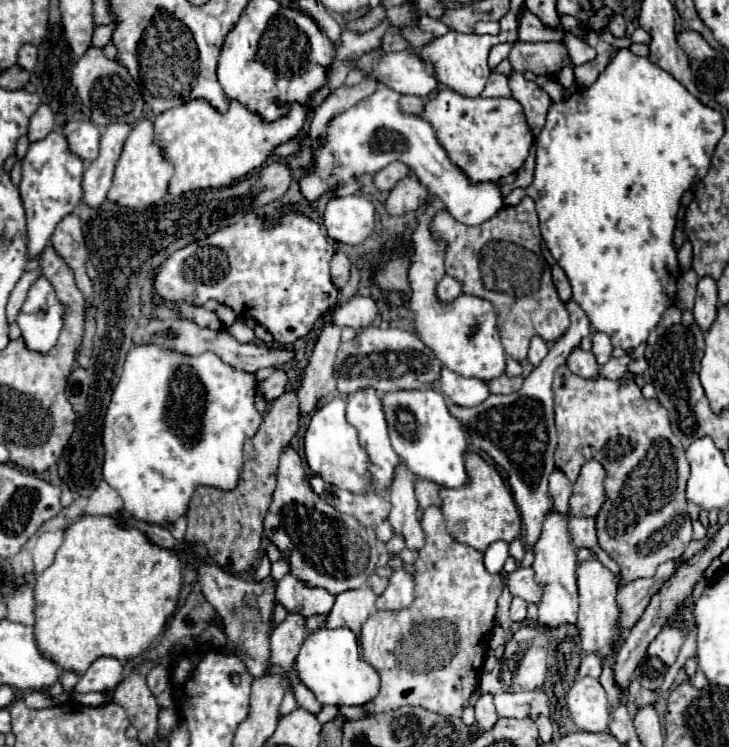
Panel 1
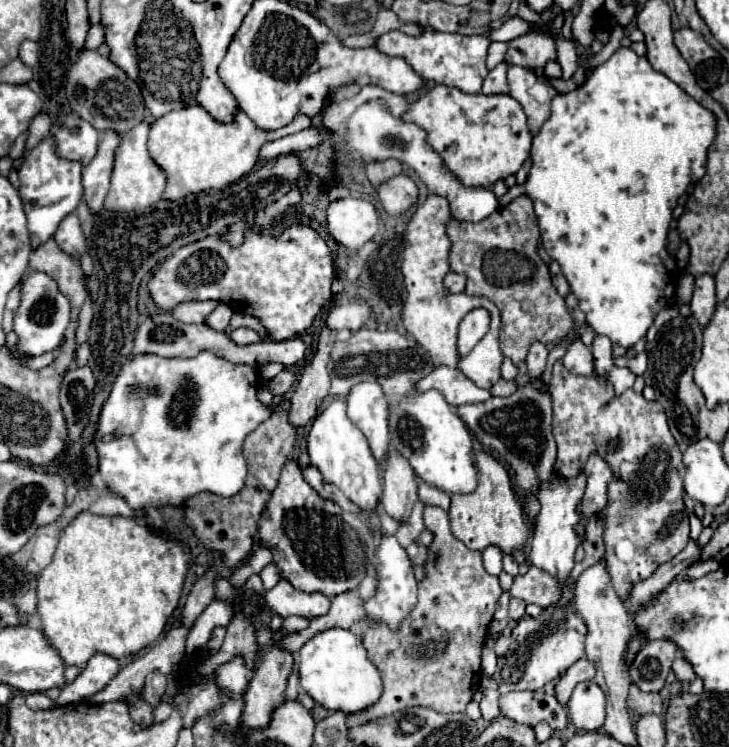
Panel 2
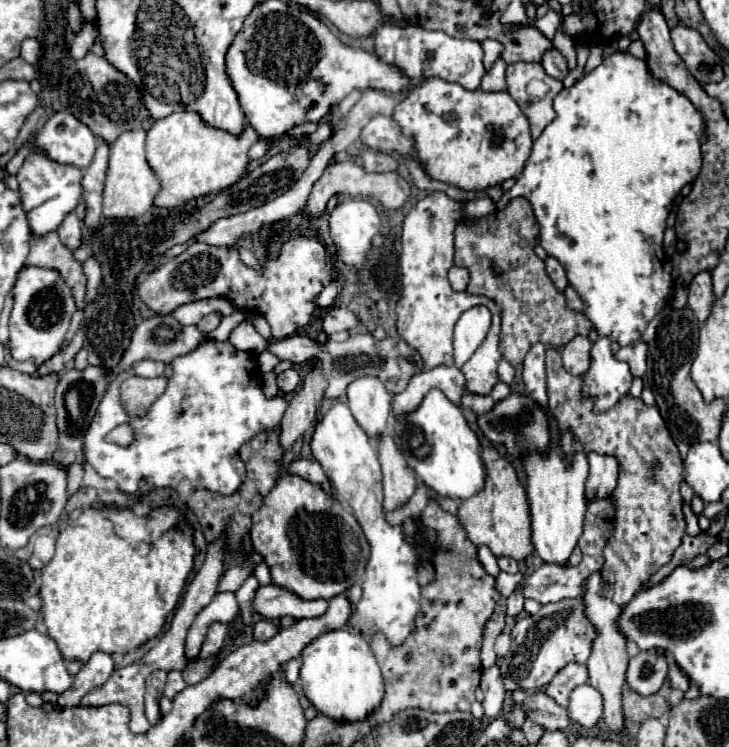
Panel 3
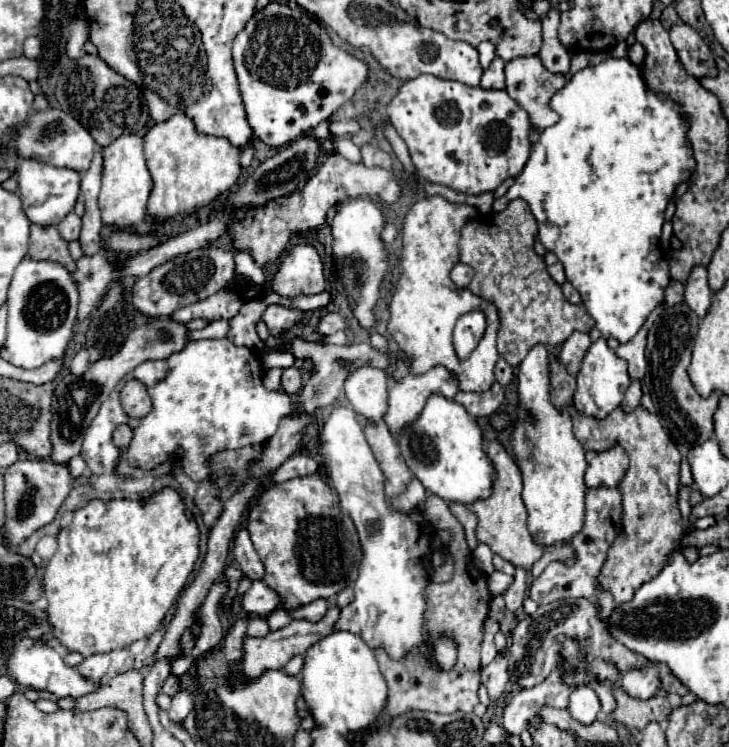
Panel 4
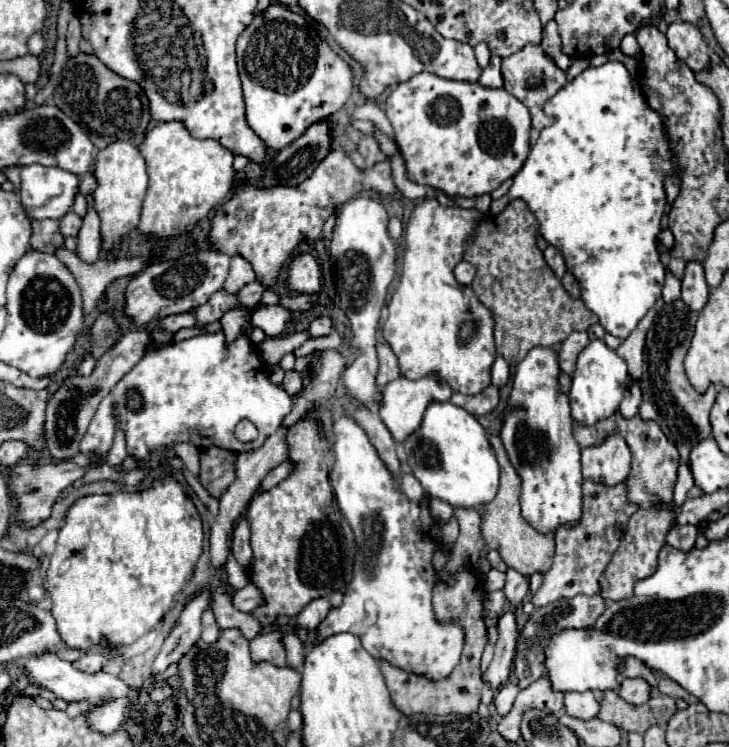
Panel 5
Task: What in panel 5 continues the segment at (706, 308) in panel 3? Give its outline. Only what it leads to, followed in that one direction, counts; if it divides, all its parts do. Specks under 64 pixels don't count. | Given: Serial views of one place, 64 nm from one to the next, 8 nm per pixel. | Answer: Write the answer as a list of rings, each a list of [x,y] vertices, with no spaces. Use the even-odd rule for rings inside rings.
[[[688,262],[682,278],[682,300],[696,312],[708,302],[708,284],[704,280],[704,268],[700,262]]]

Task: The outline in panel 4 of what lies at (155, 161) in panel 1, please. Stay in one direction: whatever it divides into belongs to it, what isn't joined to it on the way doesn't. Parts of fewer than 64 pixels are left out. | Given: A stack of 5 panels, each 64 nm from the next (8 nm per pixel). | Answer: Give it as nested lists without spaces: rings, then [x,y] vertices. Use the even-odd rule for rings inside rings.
[[[122,134],[112,142],[112,146],[104,148],[104,170],[102,170],[102,188],[98,196],[102,222],[106,226],[132,226],[144,220],[146,202],[152,188],[152,178],[146,168],[142,138],[136,134]]]

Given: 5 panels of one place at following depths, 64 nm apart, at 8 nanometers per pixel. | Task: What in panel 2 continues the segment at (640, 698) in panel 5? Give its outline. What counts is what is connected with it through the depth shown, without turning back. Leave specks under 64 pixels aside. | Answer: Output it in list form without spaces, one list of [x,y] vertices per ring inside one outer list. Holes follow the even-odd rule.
[[[654,640],[644,644],[630,666],[630,678],[642,692],[660,692],[670,672],[678,646],[668,640]]]

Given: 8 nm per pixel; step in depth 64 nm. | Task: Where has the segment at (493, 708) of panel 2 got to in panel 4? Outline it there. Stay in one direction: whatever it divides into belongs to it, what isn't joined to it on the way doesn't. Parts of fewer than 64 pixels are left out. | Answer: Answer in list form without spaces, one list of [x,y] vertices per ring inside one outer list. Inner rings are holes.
[[[506,634],[506,652],[500,652],[494,662],[490,662],[486,668],[482,668],[482,684],[488,688],[488,694],[492,698],[492,706],[496,700],[504,694],[506,682],[510,680],[508,676],[508,650],[512,646],[512,634]]]

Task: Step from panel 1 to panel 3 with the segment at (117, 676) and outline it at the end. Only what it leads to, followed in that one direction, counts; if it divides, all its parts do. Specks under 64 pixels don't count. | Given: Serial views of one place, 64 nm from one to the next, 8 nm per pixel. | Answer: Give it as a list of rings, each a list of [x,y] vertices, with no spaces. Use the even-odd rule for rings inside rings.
[[[106,652],[92,654],[92,658],[75,675],[72,688],[59,696],[58,707],[74,708],[74,706],[78,706],[80,698],[85,696],[88,690],[102,686],[110,678],[112,672],[114,672],[114,662],[112,662],[110,654],[106,654]]]

